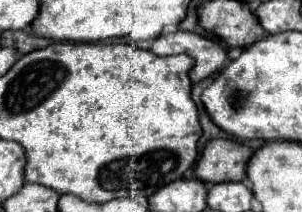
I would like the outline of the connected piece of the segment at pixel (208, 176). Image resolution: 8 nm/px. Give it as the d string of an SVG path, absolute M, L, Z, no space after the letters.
M211 139L195 169L193 175L195 179L203 181L203 183L223 183L223 181L243 181L245 179L245 169L247 169L247 161L251 157L253 149L249 149L247 145L241 145L237 141L231 139Z

